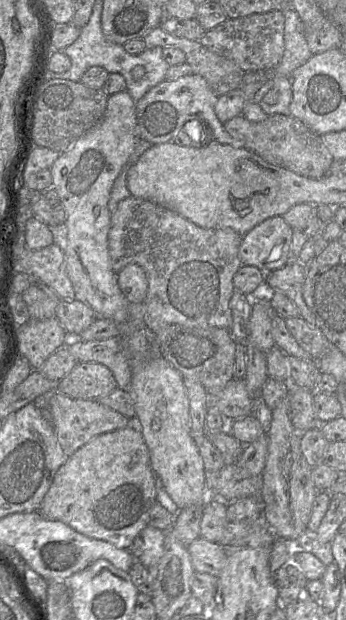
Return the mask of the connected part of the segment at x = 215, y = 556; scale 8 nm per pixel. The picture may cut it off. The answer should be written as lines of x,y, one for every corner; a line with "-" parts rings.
198,537
187,548
195,572
219,576
227,562
225,549
219,543

